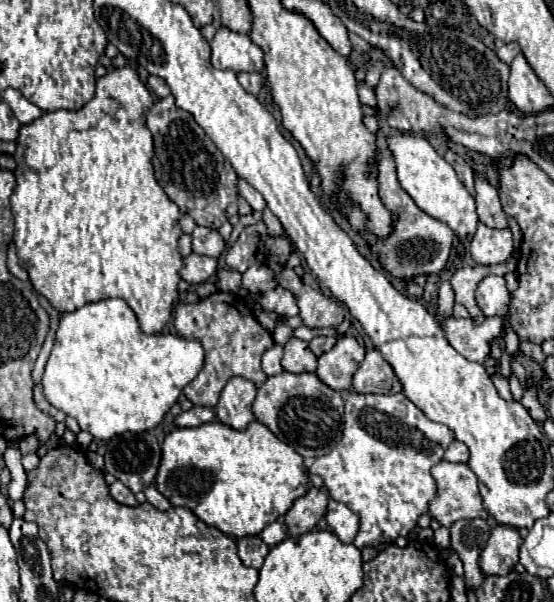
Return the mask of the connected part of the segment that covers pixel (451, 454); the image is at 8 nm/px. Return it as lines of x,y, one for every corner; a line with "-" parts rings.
452,441
450,447
444,453
444,459
446,461
452,461
452,463
466,463
468,457
470,457
468,447
462,441

